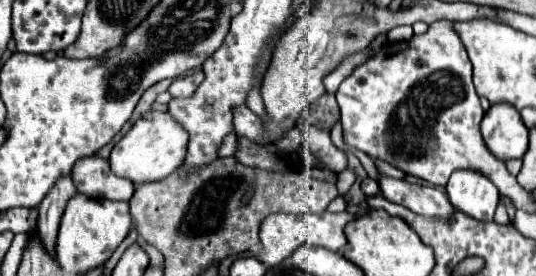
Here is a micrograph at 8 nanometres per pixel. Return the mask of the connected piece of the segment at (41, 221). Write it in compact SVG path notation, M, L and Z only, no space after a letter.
M62 177L52 189L50 193L44 197L44 201L40 203L40 217L38 217L38 237L46 249L46 253L56 259L56 237L58 237L58 227L60 227L60 219L64 215L66 203L70 201L70 197L76 195L76 187L72 183L70 177Z

